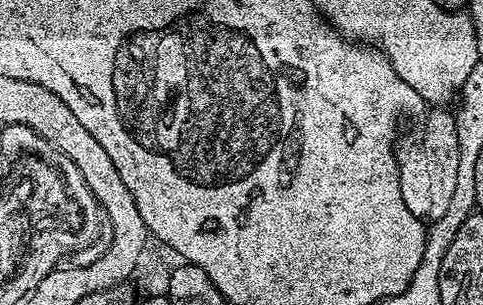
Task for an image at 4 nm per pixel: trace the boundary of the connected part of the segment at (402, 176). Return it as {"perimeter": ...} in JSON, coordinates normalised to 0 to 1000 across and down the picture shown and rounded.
{"perimeter":[[[892,354],[884,374],[884,390],[876,400],[876,430],[867,439],[867,466],[859,466],[843,492],[843,508],[832,508],[830,544],[826,561],[826,626],[830,630],[830,656],[839,656],[839,682],[847,682],[847,695],[855,695],[855,708],[874,715],[886,731],[901,728],[913,708],[921,708],[921,682],[930,682],[930,656],[938,646],[938,616],[946,607],[946,420],[942,416],[940,370],[925,354]]]}

